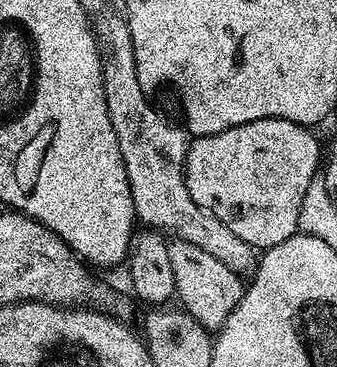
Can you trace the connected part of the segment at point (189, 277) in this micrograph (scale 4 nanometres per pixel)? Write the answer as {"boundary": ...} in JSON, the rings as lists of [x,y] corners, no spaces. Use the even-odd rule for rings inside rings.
{"boundary":[[[171,240],[168,241],[167,247],[169,261],[173,264],[175,293],[178,301],[183,301],[180,302],[182,309],[192,314],[207,331],[218,331],[241,300],[245,289],[244,279],[229,268],[225,268],[225,264],[215,262],[213,256],[209,256],[209,252],[201,252],[201,248],[193,244]]]}

